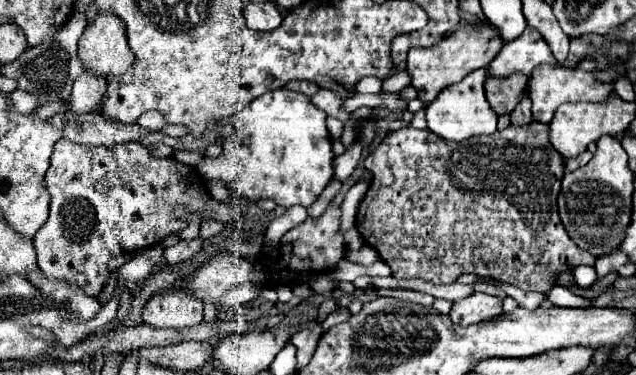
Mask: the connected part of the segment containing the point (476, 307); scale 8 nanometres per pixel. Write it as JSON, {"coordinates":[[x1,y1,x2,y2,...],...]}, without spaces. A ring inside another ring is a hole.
{"coordinates":[[475,292,469,298,453,302,449,310,449,318,459,324,459,326,469,326,469,324,479,324,491,318,497,318,503,312,501,300,483,292]]}

